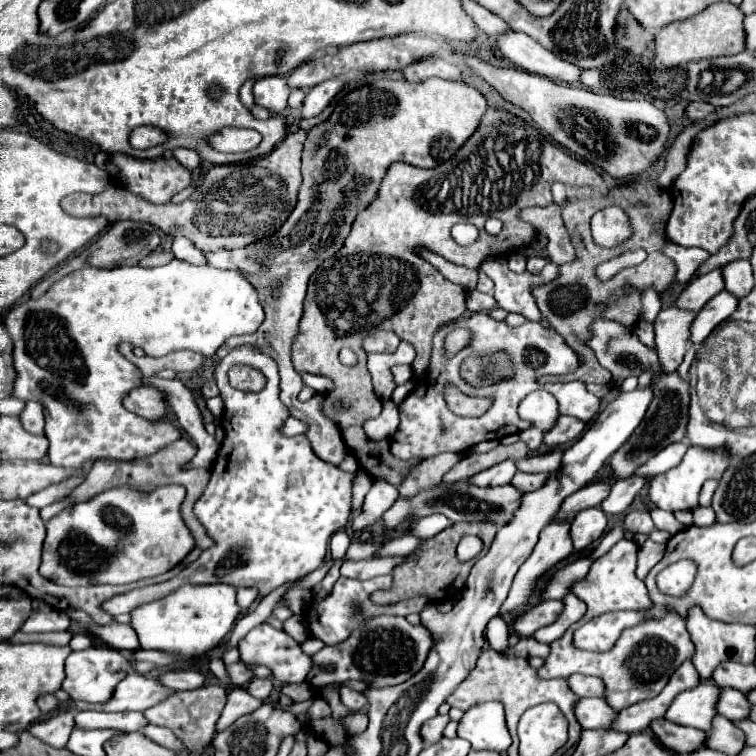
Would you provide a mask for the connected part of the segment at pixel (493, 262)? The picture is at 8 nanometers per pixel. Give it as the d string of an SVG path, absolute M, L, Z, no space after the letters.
M491 258L481 266L481 270L495 282L493 296L495 296L499 308L503 308L507 312L517 312L533 322L543 320L541 312L531 296L531 286L551 282L559 270L557 264L549 262L539 274L533 276L529 272L523 272L523 274L511 272L507 268L505 258Z

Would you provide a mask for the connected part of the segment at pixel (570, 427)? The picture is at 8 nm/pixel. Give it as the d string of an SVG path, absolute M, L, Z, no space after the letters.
M559 416L559 422L557 426L545 434L545 444L549 446L563 446L563 444L569 444L573 440L577 440L583 430L585 430L585 422L581 422L579 418L573 418L573 416Z

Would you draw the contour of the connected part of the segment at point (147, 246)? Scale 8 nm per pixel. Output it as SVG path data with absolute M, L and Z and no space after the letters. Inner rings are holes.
M119 221L109 226L105 234L101 234L101 238L97 238L95 242L91 242L83 252L79 252L77 256L73 256L71 260L67 260L61 268L57 268L53 274L45 276L35 288L33 288L33 298L41 298L57 280L61 280L63 276L79 270L79 268L117 268L117 266L135 266L139 260L141 266L145 268L153 268L159 264L167 264L171 258L175 258L175 254L171 250L163 250L159 248L159 234L157 228L151 224L143 224L143 222L135 221ZM155 250L155 252L153 252ZM149 254L149 256L145 256ZM143 258L143 260L141 260Z

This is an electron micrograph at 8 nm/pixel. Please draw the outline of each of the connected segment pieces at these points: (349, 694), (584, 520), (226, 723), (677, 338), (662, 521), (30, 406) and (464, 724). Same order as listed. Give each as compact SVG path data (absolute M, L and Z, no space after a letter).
M343 686L341 688L341 702L351 710L359 710L367 704L367 698L363 692L357 692L357 690L351 690L349 686Z
M589 508L579 512L571 522L571 540L575 550L581 552L593 542L597 542L603 536L605 528L607 528L607 516L603 514L603 510Z
M231 688L227 692L227 704L221 712L221 718L217 720L217 726L215 726L215 734L219 734L221 730L229 728L237 718L241 716L247 716L251 712L255 712L263 702L257 700L257 698L251 698L251 694L247 694L245 688Z
M677 306L659 312L659 318L655 320L655 338L667 340L667 346L657 346L657 354L663 364L663 370L675 372L683 362L691 338L691 324L695 318L697 312L681 310Z
M651 510L651 518L655 522L655 528L657 530L667 530L669 534L677 534L681 530L685 530L685 526L681 522L677 522L677 518L671 514L671 512L665 512L665 510Z
M27 402L27 408L21 412L21 422L23 428L31 434L43 434L43 426L45 426L45 418L43 418L43 406L39 406L39 402Z
M501 702L477 704L465 712L457 730L459 738L471 742L471 750L505 752L511 746L511 736L505 726Z

